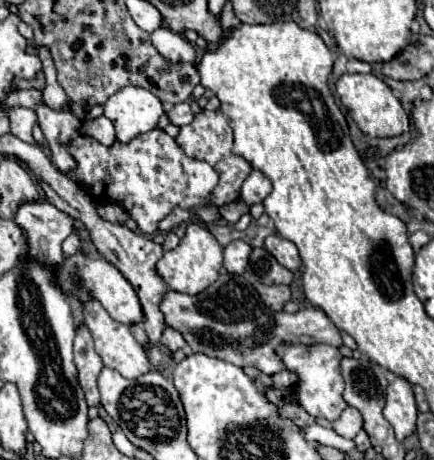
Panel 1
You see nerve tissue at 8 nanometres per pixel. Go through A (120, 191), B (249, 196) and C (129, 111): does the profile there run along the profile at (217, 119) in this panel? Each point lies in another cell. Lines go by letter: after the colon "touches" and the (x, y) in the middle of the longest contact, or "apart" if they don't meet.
A: touches (200, 160)
B: touches (242, 182)
C: apart

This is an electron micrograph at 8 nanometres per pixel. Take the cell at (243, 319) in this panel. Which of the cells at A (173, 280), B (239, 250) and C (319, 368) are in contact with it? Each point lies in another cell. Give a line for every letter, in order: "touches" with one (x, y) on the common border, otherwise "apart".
A: touches (199, 293)
B: touches (236, 273)
C: touches (298, 344)

